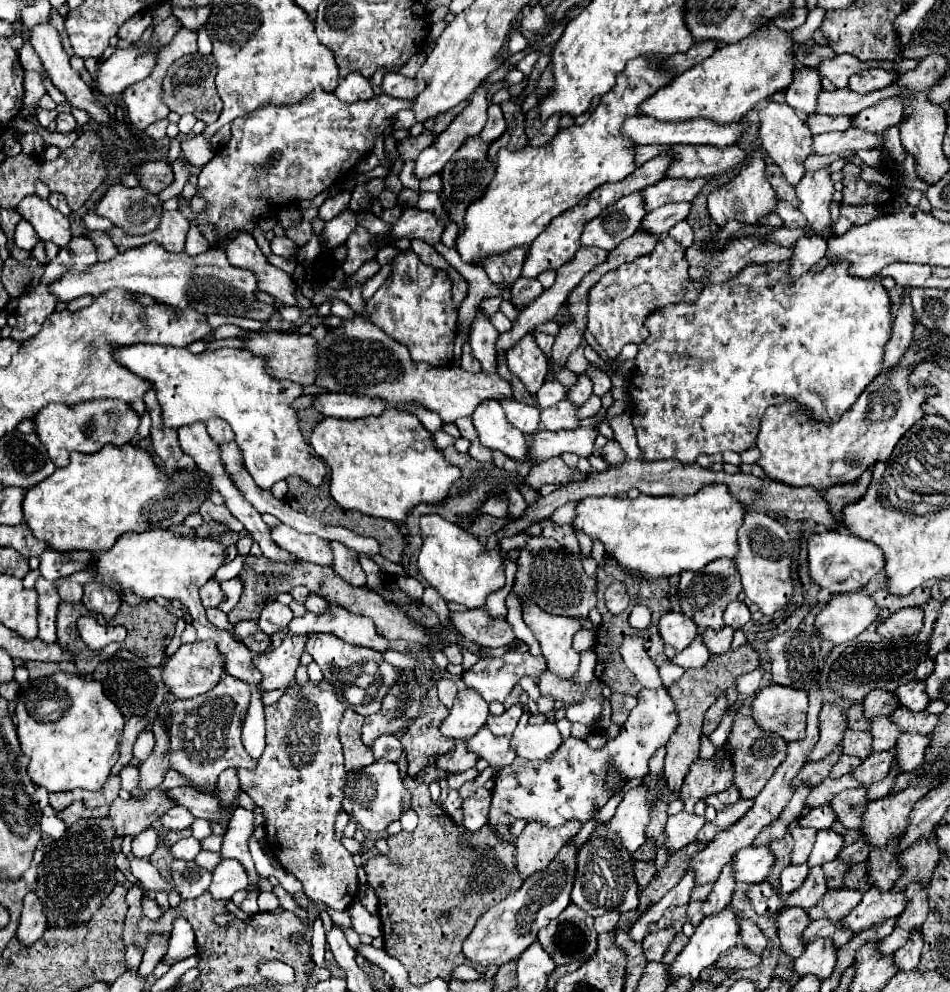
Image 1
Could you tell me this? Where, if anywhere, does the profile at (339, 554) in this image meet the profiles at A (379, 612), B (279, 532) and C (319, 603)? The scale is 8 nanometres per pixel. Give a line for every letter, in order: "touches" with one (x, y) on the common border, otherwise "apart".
A: touches (344, 579)
B: touches (332, 553)
C: apart

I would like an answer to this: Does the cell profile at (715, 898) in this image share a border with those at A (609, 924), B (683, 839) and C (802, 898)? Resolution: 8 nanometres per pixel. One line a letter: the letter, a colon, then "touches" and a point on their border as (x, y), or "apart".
A: apart
B: apart
C: apart

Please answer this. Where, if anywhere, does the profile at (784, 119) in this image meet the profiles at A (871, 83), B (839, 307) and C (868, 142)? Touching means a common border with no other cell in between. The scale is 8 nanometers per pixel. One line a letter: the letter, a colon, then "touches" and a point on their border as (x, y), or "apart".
A: apart
B: apart
C: touches (811, 145)

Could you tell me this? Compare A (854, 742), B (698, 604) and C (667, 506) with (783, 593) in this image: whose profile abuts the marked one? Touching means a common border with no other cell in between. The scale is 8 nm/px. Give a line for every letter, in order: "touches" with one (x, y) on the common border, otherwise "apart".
A: apart
B: touches (739, 574)
C: touches (736, 534)

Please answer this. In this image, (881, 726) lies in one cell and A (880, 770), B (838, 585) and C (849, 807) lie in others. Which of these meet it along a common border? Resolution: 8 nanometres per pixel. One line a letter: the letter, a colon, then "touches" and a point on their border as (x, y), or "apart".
A: touches (882, 750)
B: apart
C: apart

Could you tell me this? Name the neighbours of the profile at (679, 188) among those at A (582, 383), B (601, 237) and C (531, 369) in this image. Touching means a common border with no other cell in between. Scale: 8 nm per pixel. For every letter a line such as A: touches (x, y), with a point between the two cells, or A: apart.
A: apart
B: touches (643, 201)
C: apart

